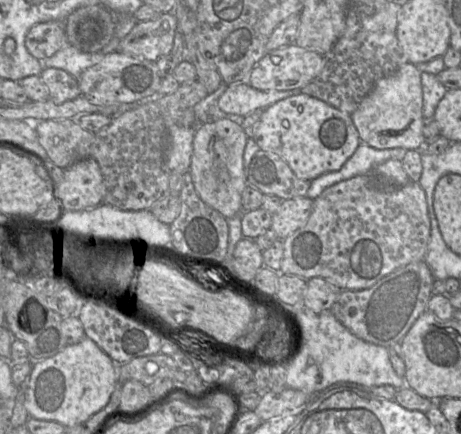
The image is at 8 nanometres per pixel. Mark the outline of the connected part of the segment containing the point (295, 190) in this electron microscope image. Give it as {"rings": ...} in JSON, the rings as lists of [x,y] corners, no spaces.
{"rings":[[[259,149],[247,169],[247,184],[283,200],[306,196],[310,181],[298,178],[279,155]]]}

